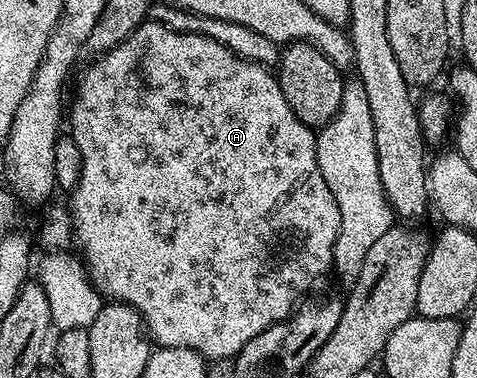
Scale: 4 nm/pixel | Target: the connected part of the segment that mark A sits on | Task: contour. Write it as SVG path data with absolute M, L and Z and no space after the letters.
M147 20L138 26L132 32L132 36L128 36L120 44L116 44L116 48L112 48L107 54L99 54L93 59L94 62L82 74L82 79L78 82L78 95L74 98L74 107L68 110L68 134L74 139L76 148L80 148L80 156L82 157L82 167L80 168L80 180L76 184L74 190L69 191L68 211L70 219L73 222L73 245L78 245L81 261L84 263L85 271L89 275L91 284L99 291L103 299L113 300L115 302L124 302L132 307L142 318L143 327L151 339L158 346L171 346L172 348L188 348L194 350L197 354L201 354L207 360L213 358L233 359L244 348L244 344L248 344L248 340L252 340L252 336L256 336L260 332L264 332L272 324L283 322L284 319L290 317L299 305L300 299L298 294L302 294L317 278L322 278L327 273L331 273L334 264L334 245L336 244L336 236L340 232L340 208L336 208L336 200L332 196L332 192L328 192L328 184L324 184L324 176L320 176L320 168L316 160L316 144L318 139L315 131L311 127L305 126L296 116L296 112L292 112L292 108L288 108L288 100L284 100L284 92L280 92L280 84L277 77L273 73L270 74L265 65L261 62L250 62L247 58L242 58L239 54L234 54L224 44L220 44L216 40L212 40L203 34L190 34L185 28L181 30L173 30L168 28L165 21Z

